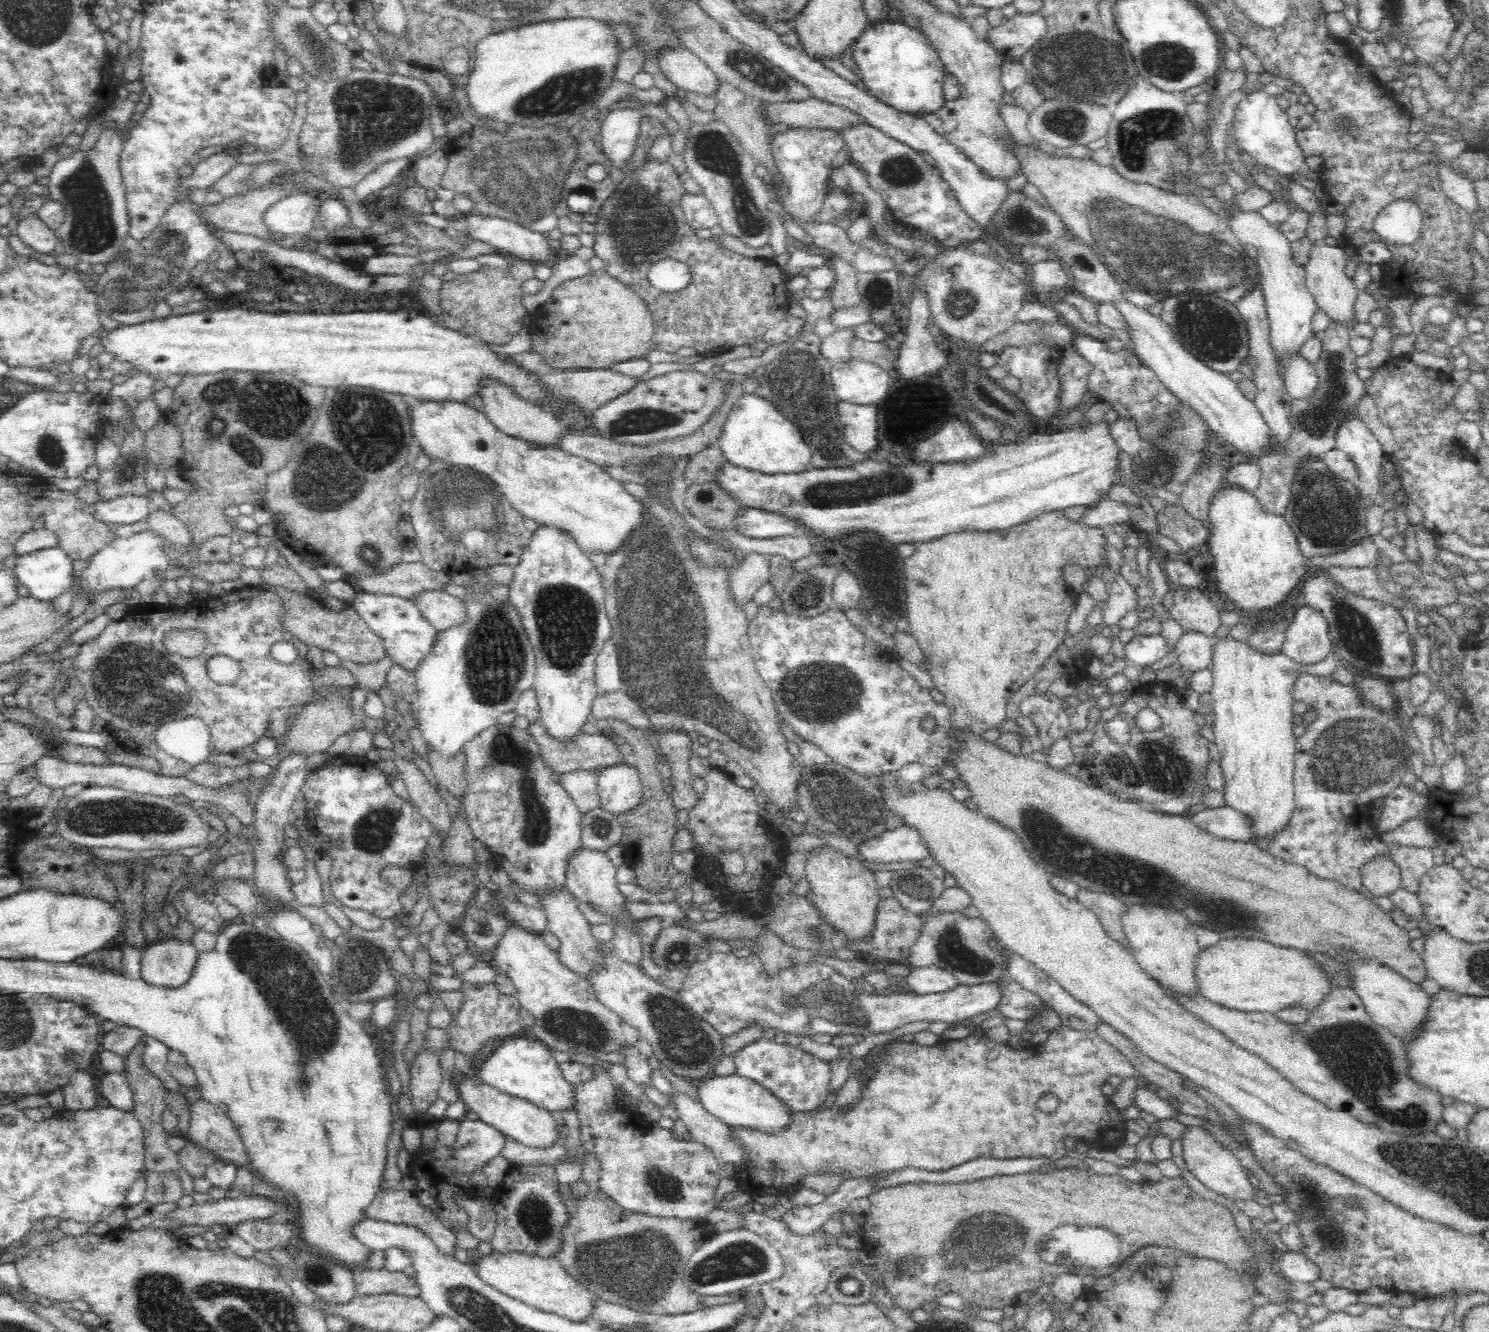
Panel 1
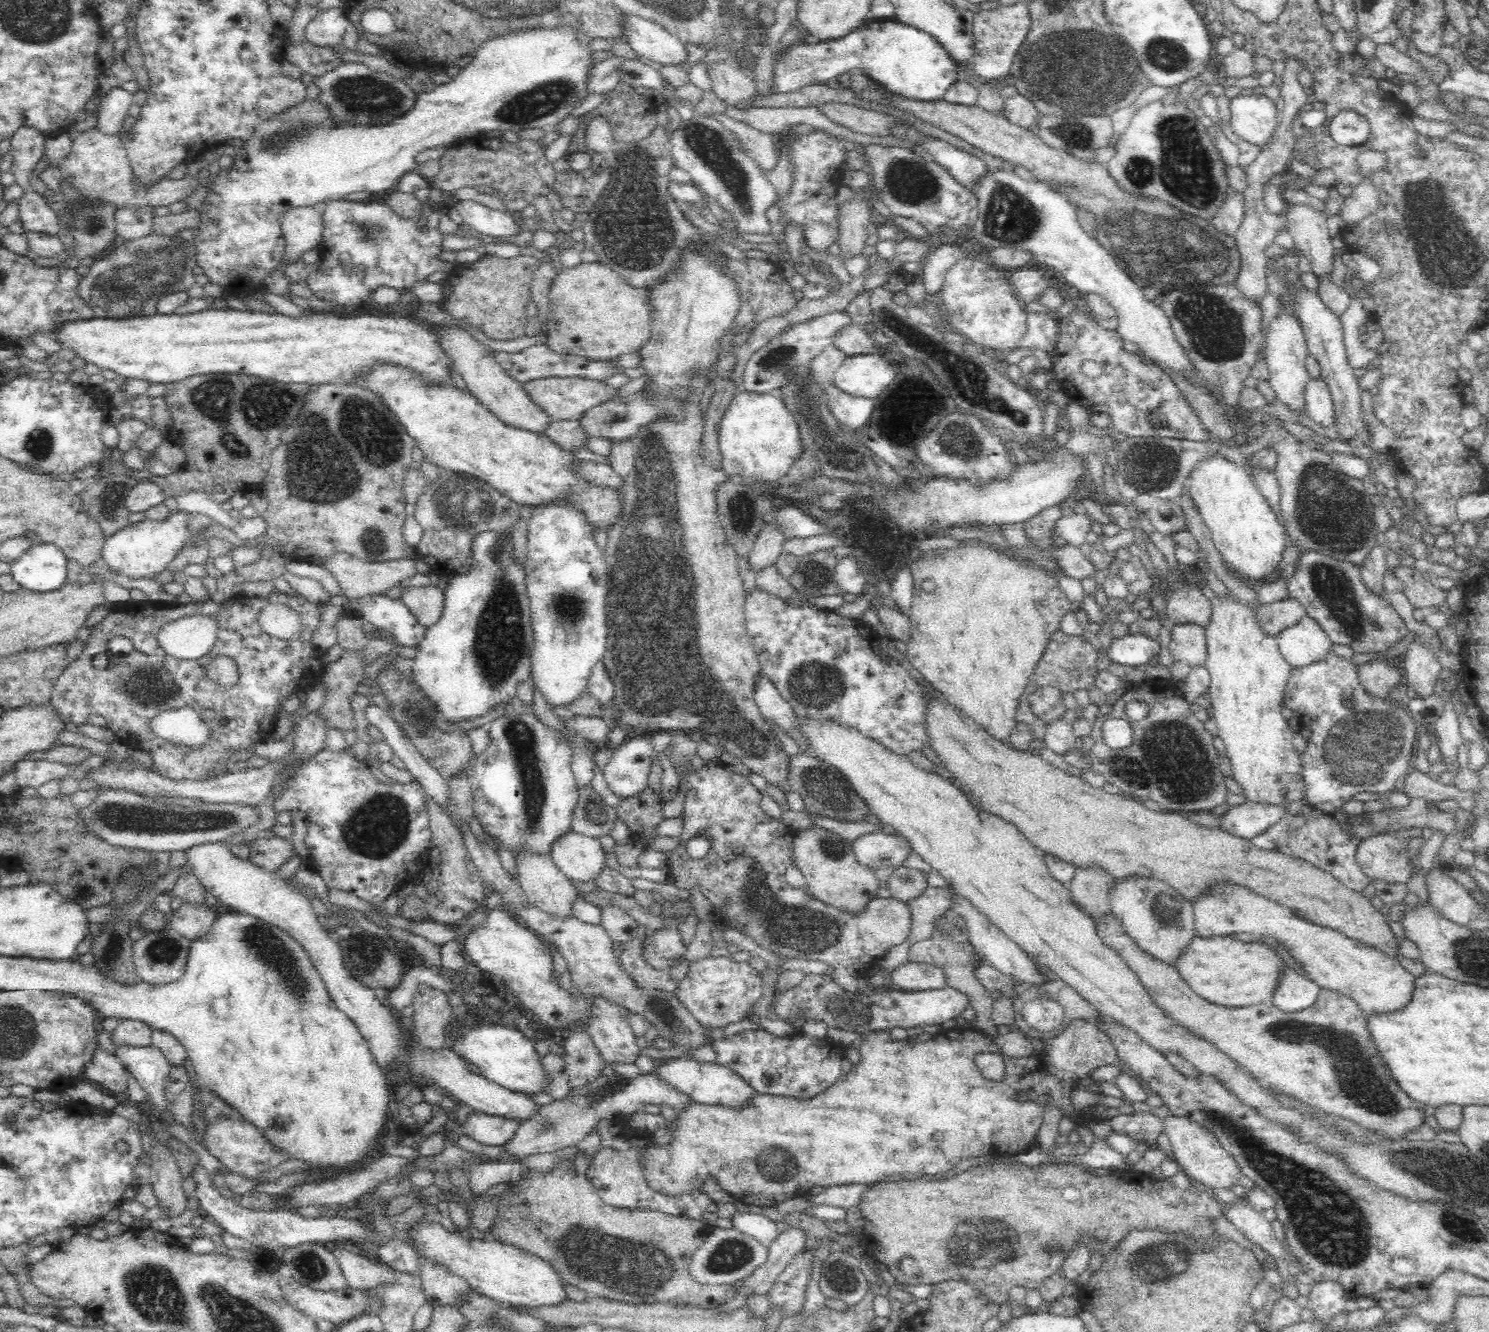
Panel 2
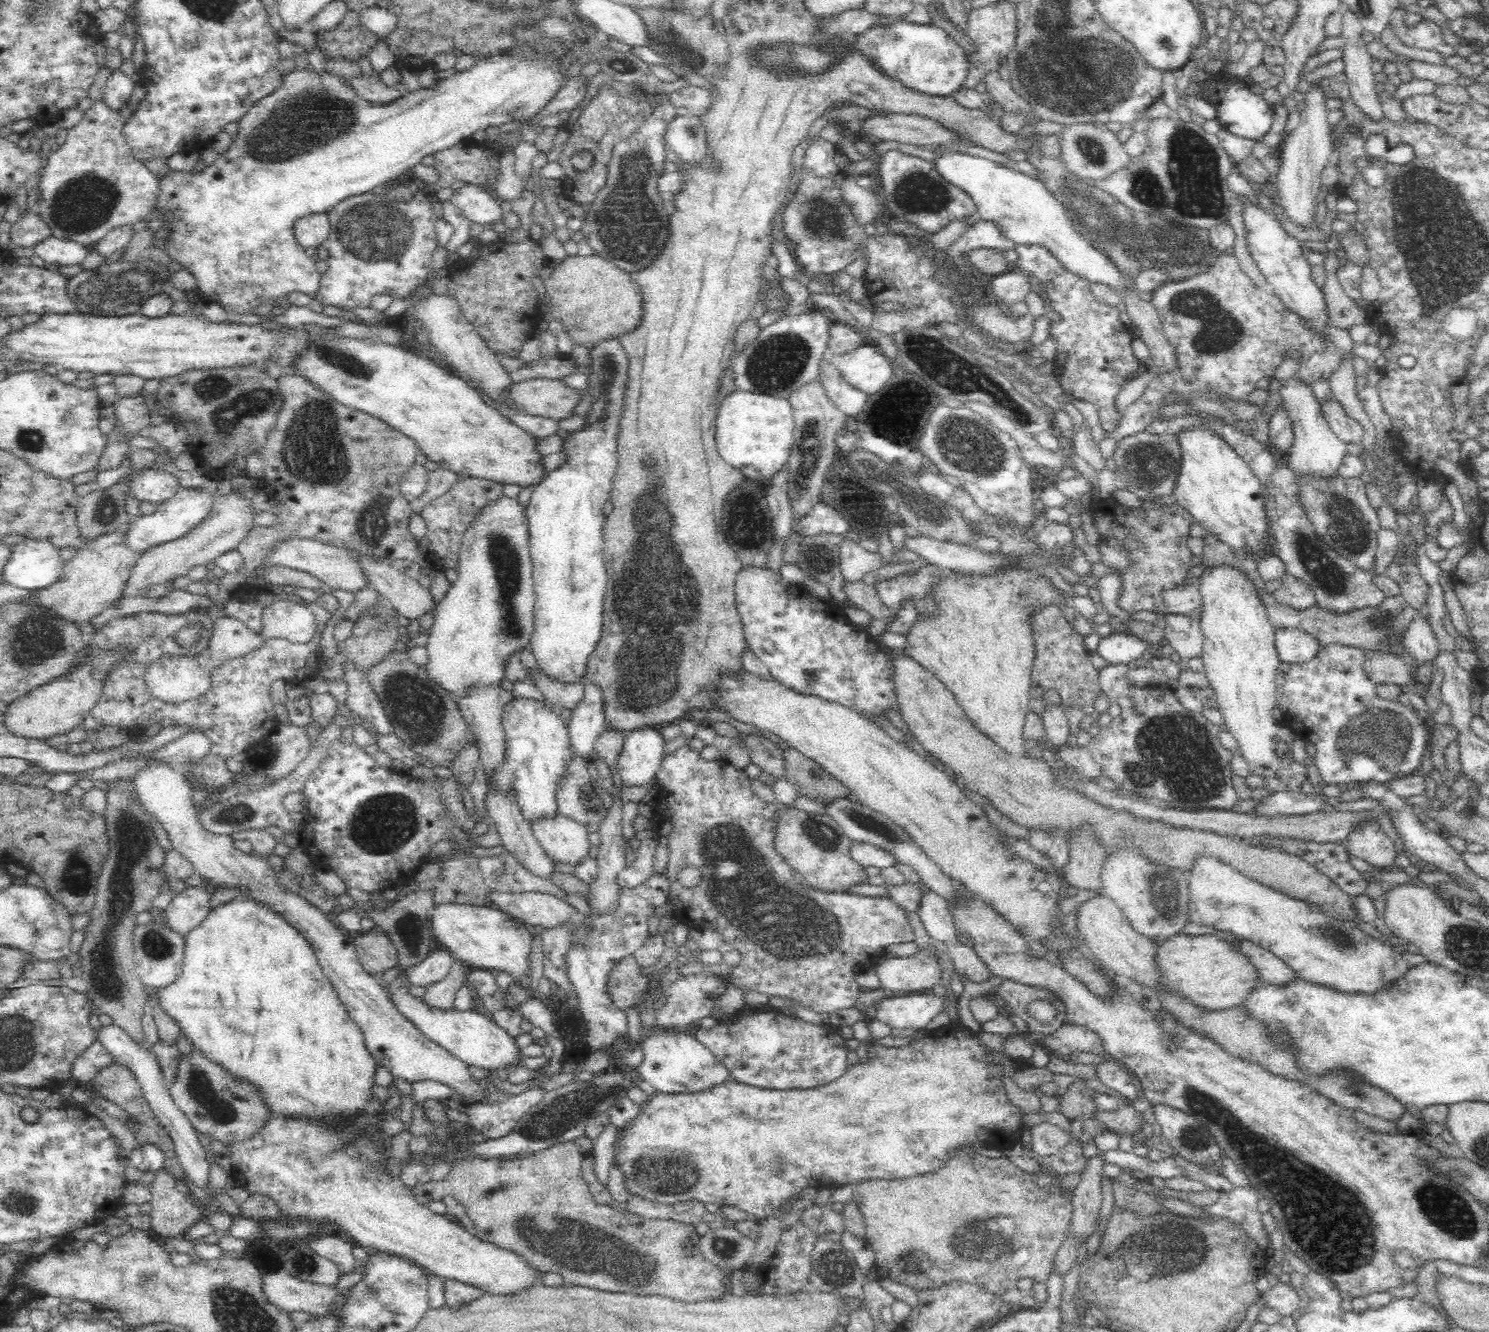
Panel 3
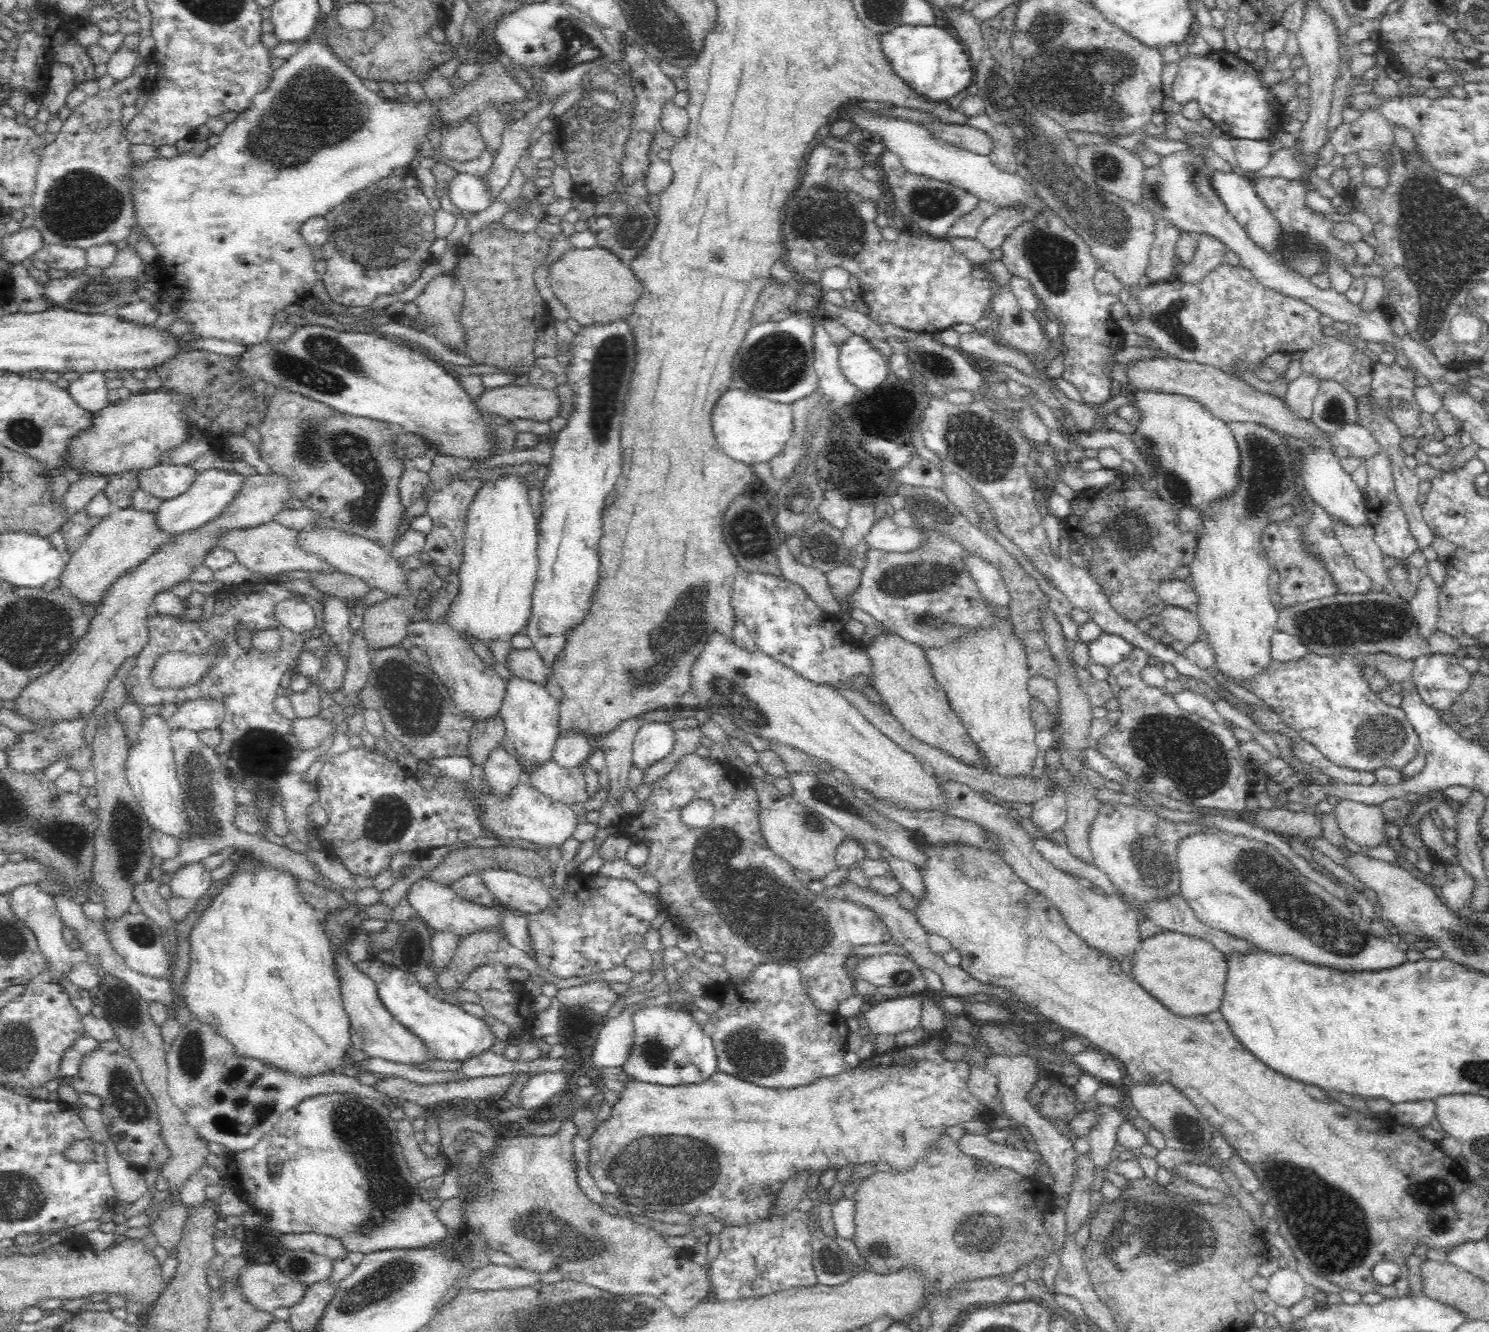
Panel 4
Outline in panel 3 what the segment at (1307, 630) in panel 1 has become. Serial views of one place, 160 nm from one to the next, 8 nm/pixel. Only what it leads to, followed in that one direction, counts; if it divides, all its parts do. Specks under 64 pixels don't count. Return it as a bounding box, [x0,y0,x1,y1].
[1275,627,1322,664]

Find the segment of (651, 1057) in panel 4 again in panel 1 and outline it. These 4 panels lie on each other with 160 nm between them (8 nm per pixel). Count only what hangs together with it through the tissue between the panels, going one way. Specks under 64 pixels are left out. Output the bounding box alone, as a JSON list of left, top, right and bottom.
[695,1073,794,1135]

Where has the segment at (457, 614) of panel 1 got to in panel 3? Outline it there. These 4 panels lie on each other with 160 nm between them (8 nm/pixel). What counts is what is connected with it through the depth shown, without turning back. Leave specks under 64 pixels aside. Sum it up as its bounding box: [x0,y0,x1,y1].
[360,555,436,621]

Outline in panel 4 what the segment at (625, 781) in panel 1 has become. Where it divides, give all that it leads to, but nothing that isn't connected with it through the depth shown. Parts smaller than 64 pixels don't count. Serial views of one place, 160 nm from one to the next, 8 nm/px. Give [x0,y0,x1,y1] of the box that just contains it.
[632,721,674,770]

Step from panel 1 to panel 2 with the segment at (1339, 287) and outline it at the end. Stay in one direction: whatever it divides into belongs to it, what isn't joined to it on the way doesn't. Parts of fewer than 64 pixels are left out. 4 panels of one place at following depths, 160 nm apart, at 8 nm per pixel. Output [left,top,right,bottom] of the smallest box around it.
[1286,204,1334,282]

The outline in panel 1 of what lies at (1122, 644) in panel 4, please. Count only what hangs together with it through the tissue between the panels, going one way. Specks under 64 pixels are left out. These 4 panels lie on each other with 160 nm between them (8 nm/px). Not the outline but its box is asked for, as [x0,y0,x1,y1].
[1125,633,1173,667]

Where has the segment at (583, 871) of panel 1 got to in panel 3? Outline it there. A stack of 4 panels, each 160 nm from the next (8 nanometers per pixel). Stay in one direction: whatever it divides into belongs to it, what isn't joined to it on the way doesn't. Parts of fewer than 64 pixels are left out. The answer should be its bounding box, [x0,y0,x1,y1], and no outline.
[530,813,589,868]

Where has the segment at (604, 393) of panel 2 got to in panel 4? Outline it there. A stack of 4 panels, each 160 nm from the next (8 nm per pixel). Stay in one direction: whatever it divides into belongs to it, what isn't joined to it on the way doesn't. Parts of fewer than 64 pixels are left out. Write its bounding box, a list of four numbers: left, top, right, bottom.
[474,384,561,421]

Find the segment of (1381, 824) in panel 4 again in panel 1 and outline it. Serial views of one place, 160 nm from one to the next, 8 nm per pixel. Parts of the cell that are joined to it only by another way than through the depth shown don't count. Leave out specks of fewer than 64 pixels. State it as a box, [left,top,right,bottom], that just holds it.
[1362,859,1402,897]

